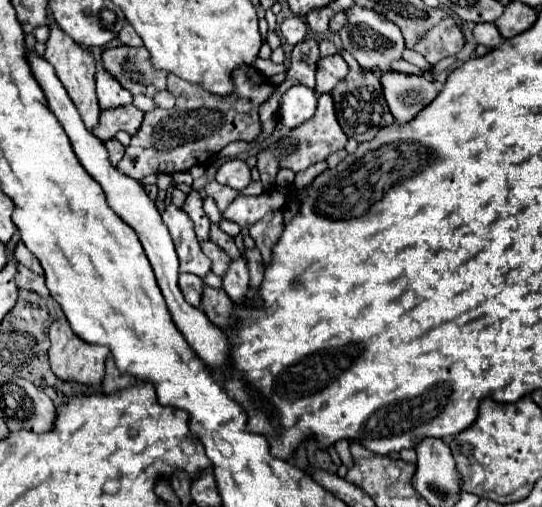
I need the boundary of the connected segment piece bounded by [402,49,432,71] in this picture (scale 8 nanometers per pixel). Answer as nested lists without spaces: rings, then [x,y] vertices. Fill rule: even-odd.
[[[406,49],[406,51],[402,53],[402,59],[404,59],[404,61],[408,61],[408,63],[412,63],[412,65],[416,65],[416,67],[420,67],[422,71],[430,71],[430,69],[432,69],[432,67],[426,63],[426,59],[424,59],[420,53],[410,51],[410,49]]]

